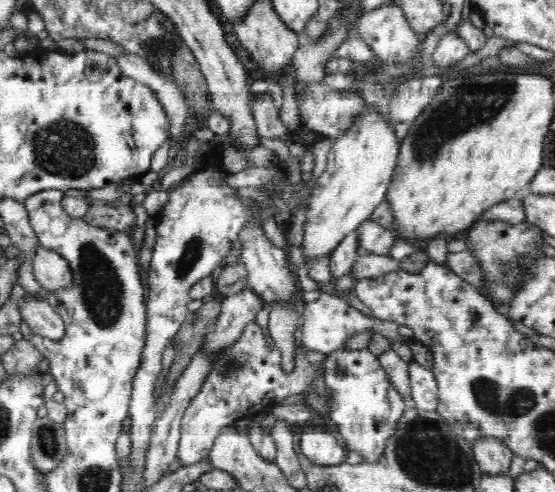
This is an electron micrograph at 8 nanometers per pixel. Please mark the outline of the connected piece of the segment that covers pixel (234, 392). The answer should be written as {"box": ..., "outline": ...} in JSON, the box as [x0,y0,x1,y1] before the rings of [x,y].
{"box":[177,322,327,467],"outline":[[[255,322],[242,330],[242,336],[232,346],[210,353],[212,370],[181,421],[177,459],[184,467],[200,463],[208,456],[224,428],[244,418],[268,414],[283,399],[310,391],[312,384],[322,376],[327,357],[324,353],[305,347],[298,354],[297,370],[286,374],[281,367],[280,349],[275,345],[268,328],[261,328]]]}

